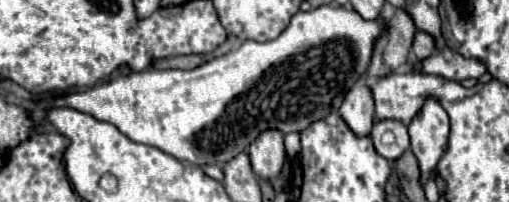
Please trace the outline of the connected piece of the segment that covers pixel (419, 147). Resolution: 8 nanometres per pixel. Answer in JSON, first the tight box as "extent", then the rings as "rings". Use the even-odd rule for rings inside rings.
{"extent":[409,100,449,182],"rings":[[[437,100],[425,102],[425,106],[409,124],[409,136],[411,150],[419,160],[421,182],[425,182],[445,152],[449,136],[449,116]]]}

